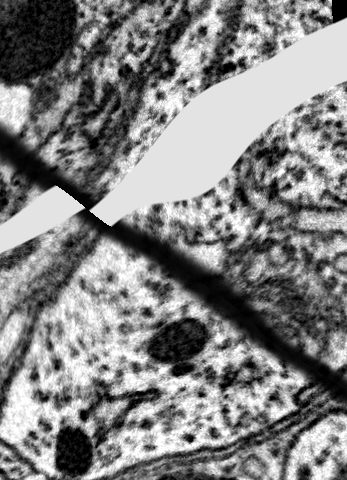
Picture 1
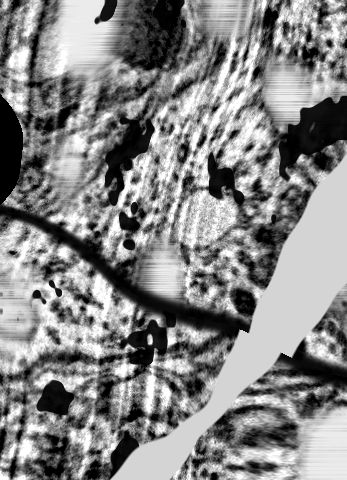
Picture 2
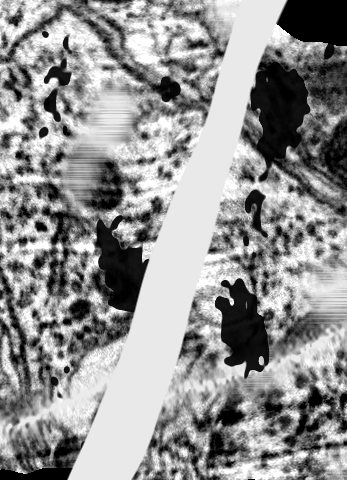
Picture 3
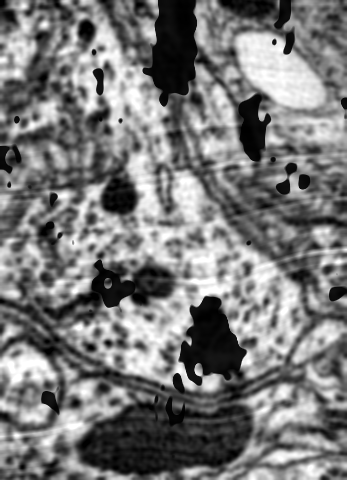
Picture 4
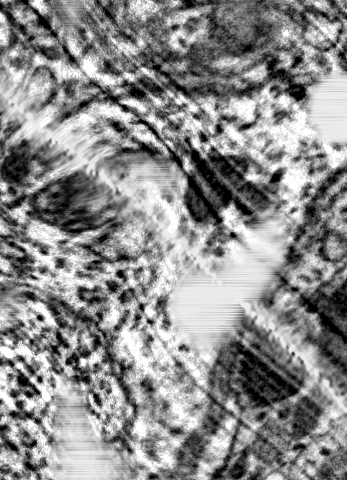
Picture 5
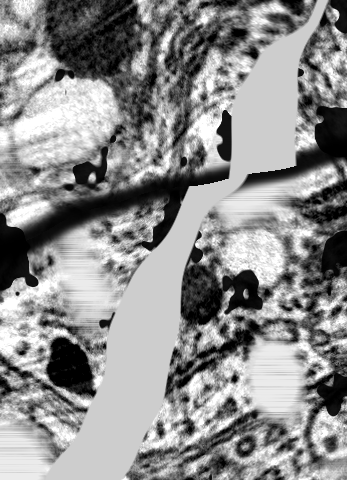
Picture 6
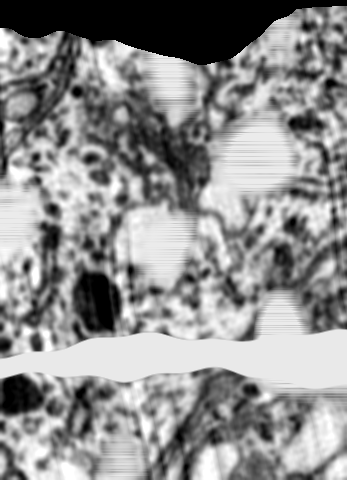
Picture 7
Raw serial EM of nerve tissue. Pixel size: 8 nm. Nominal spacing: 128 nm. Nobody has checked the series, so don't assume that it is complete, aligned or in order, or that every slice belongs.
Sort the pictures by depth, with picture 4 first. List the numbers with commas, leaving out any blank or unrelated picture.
4, 1, 6, 7, 2, 3, 5

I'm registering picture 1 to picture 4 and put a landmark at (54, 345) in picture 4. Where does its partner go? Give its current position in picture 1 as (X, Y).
(298, 408)

